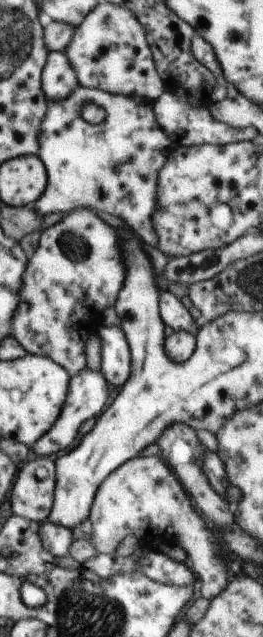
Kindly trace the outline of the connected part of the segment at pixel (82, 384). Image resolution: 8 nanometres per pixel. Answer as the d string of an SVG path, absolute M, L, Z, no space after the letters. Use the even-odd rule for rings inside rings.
M82 370L80 374L72 376L68 386L68 392L64 406L60 410L60 416L56 418L56 422L52 424L52 428L40 438L36 440L33 446L30 446L35 454L39 457L48 457L52 454L58 454L62 450L68 450L68 446L74 444L76 436L78 437L78 430L80 426L88 418L94 418L100 416L100 414L105 410L108 403L108 398L110 398L110 392L113 389L110 388L109 382L106 382L105 375L102 374L101 370Z

